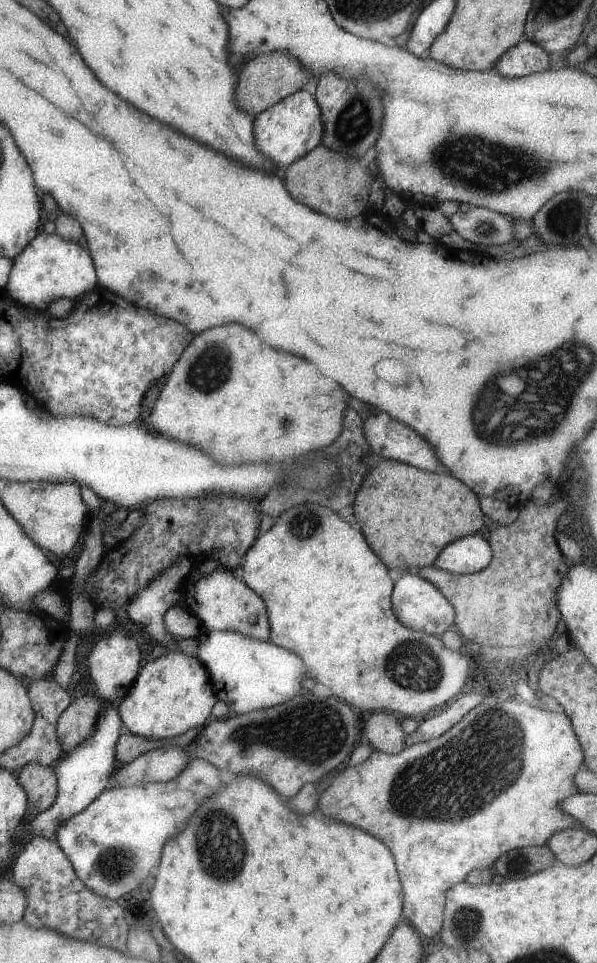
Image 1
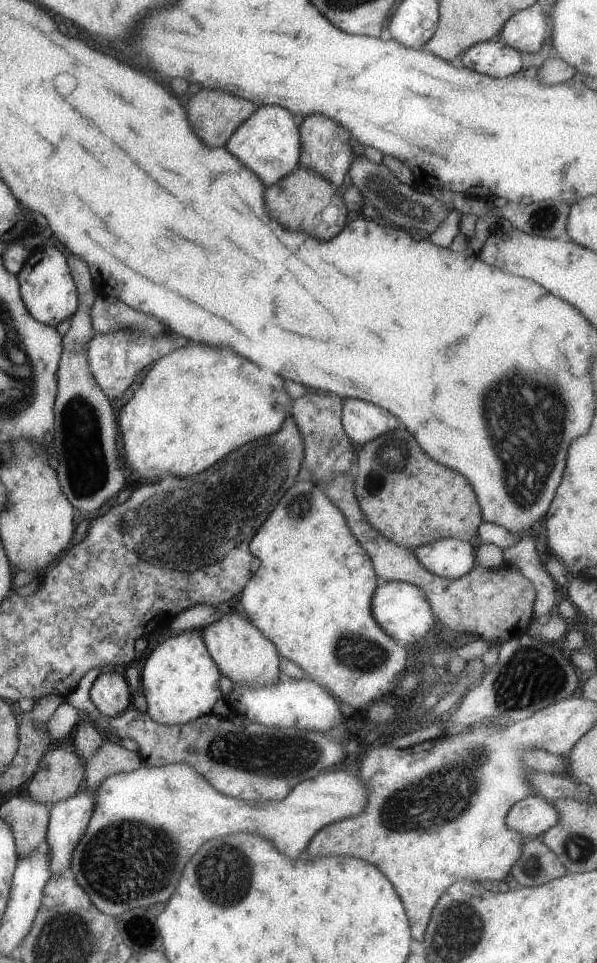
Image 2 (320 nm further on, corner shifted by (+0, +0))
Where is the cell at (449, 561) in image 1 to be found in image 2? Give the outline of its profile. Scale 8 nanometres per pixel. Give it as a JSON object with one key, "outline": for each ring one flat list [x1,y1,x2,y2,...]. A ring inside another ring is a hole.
{"outline":[[445,538,435,540,413,550,417,561,430,574,455,579,470,572,475,563,475,552,468,541]]}

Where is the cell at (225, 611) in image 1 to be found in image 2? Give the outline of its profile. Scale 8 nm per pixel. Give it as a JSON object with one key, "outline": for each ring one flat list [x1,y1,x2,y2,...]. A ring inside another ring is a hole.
{"outline":[[236,612,221,614,215,622,205,626,202,640,213,662,217,664,219,673,227,676,234,684,249,684,249,686,267,686,275,684,279,676,279,654,275,644,253,626,247,618]]}

